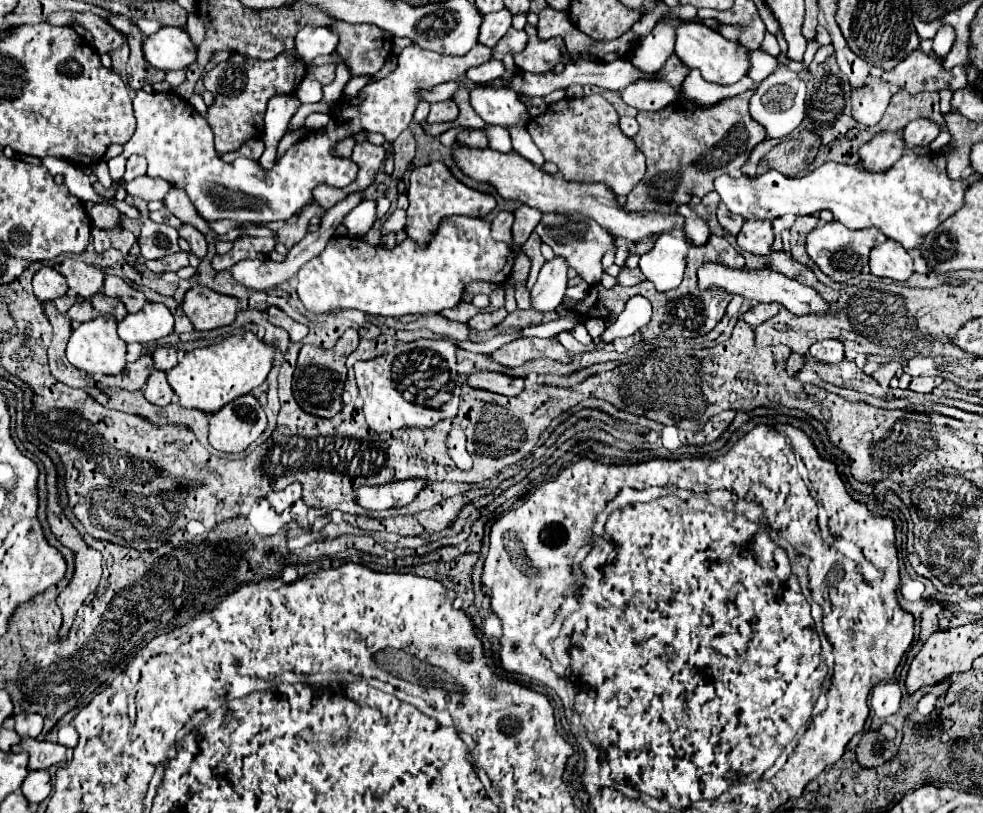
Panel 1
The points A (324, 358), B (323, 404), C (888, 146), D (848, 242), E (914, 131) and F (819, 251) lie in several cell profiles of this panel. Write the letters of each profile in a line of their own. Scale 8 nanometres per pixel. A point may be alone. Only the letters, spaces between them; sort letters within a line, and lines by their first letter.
A B
C
D F
E

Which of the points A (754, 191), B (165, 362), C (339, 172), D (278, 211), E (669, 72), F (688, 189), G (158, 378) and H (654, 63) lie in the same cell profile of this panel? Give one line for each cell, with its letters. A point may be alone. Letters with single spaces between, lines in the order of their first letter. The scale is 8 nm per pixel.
A
B
C D
E
F
G
H

